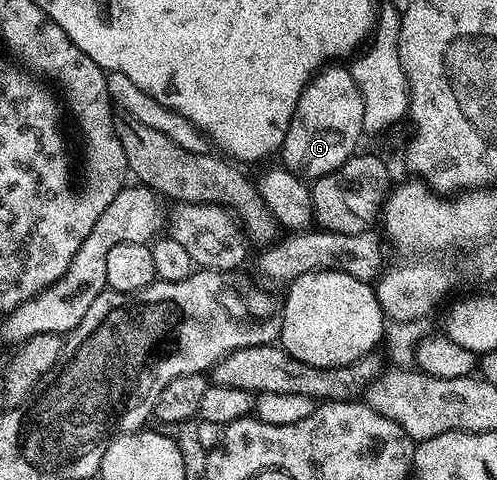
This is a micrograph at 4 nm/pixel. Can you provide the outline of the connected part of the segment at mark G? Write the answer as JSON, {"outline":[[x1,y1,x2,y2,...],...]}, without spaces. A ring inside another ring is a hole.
{"outline":[[330,64,314,74,305,91,299,96,297,110,289,121,287,136,279,151,284,169,290,170,302,180,316,180,335,172,348,158,353,157,358,149,357,141,363,138,361,121,363,120,363,96,359,96,359,88,355,84,352,73,344,70,344,65]]}

